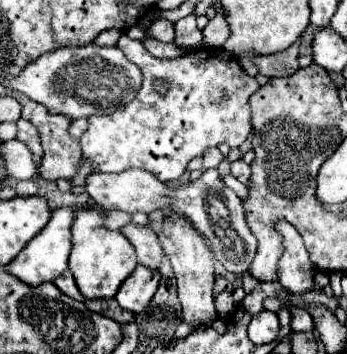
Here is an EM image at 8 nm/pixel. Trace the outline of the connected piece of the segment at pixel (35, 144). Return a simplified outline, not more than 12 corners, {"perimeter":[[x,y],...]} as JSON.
{"perimeter":[[18,119],[18,135],[32,149],[38,165],[42,147],[36,127],[26,119]]}

